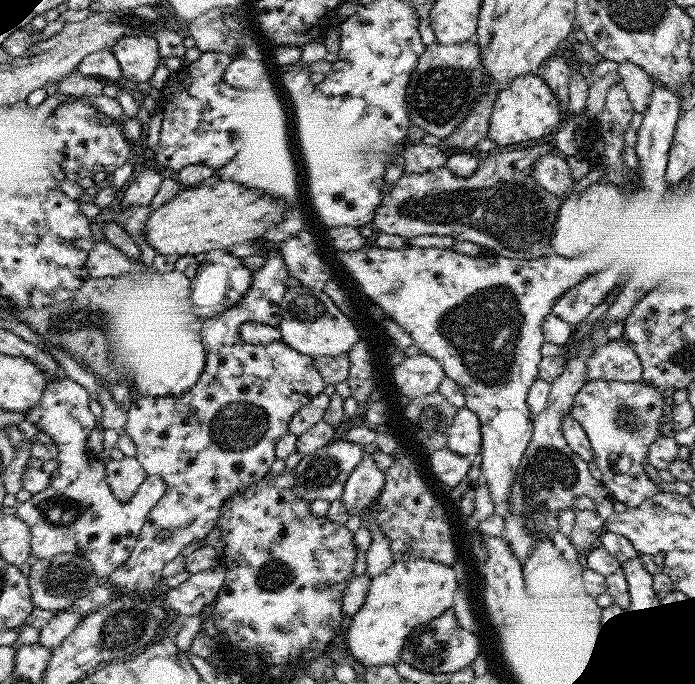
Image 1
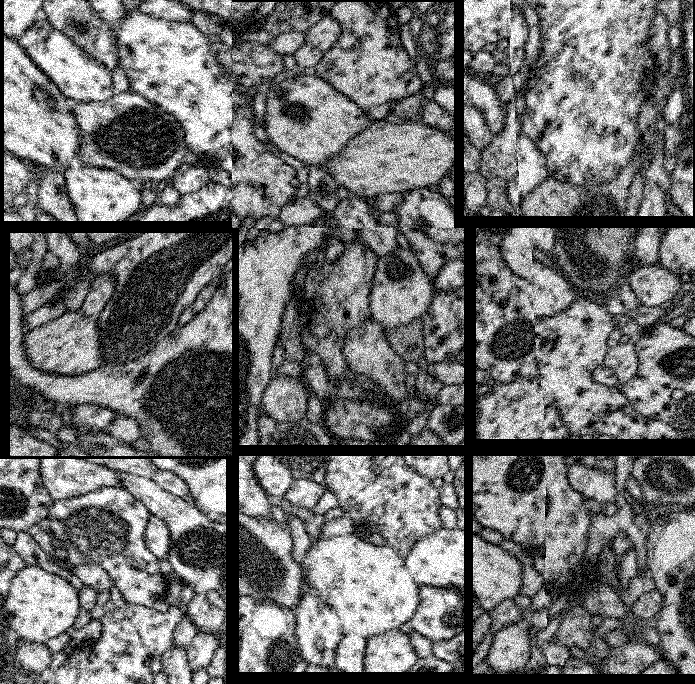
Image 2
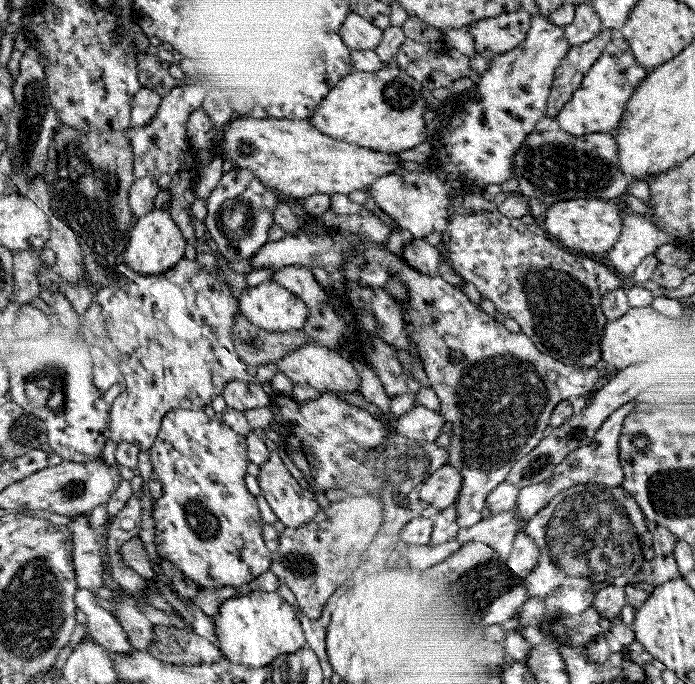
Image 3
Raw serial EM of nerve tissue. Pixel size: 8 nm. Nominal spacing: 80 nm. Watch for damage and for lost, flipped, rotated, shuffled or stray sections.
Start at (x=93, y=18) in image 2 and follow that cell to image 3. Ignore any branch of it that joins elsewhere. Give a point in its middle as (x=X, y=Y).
(x=578, y=63)

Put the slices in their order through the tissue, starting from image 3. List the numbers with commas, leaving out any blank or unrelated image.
3, 2, 1

